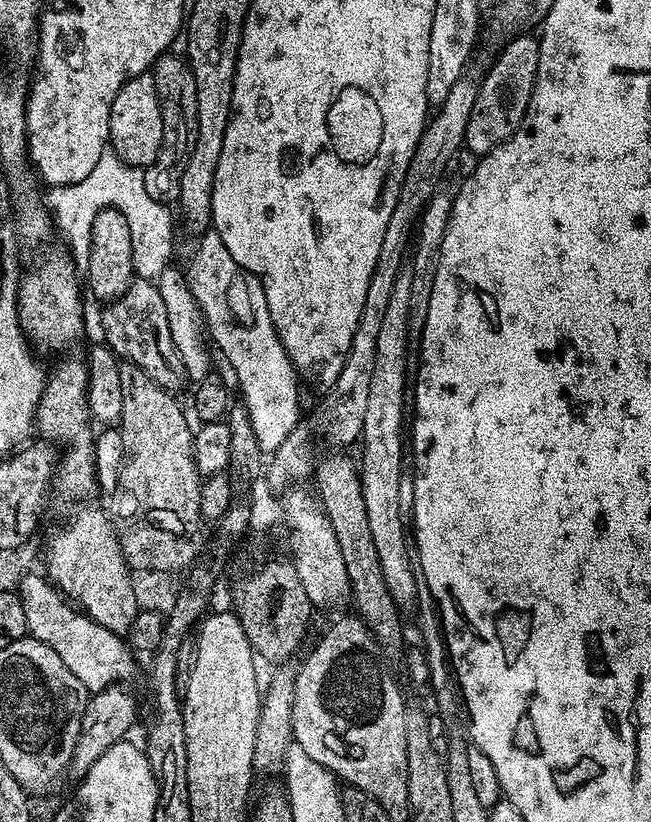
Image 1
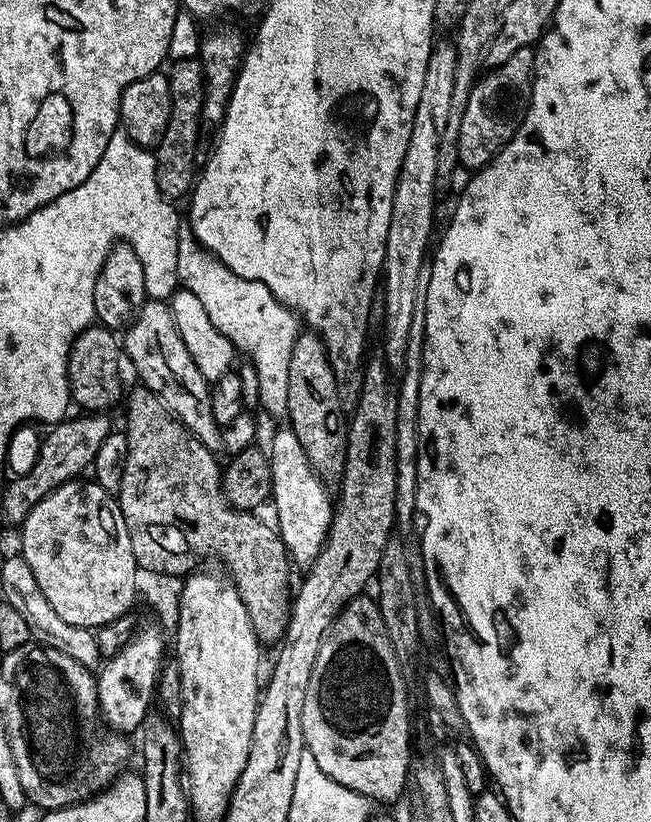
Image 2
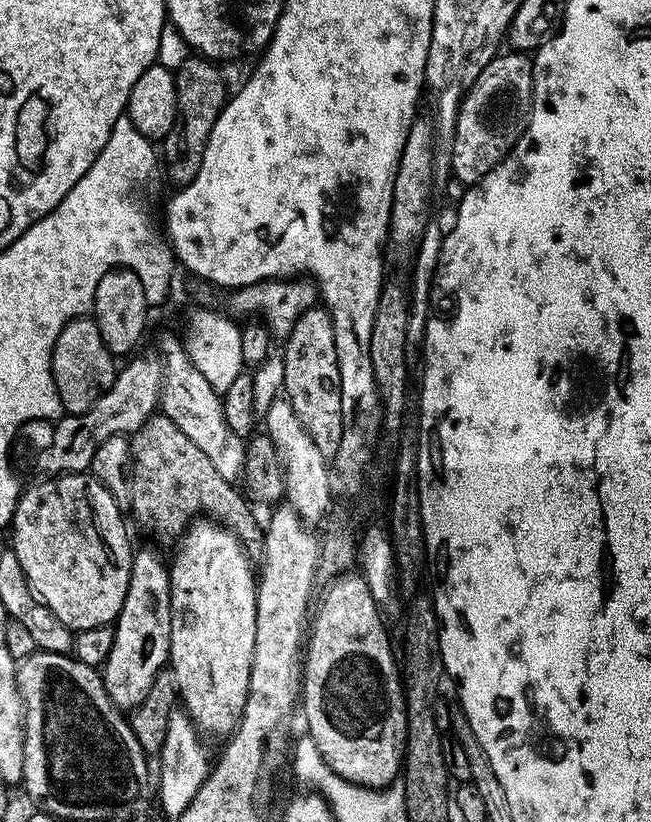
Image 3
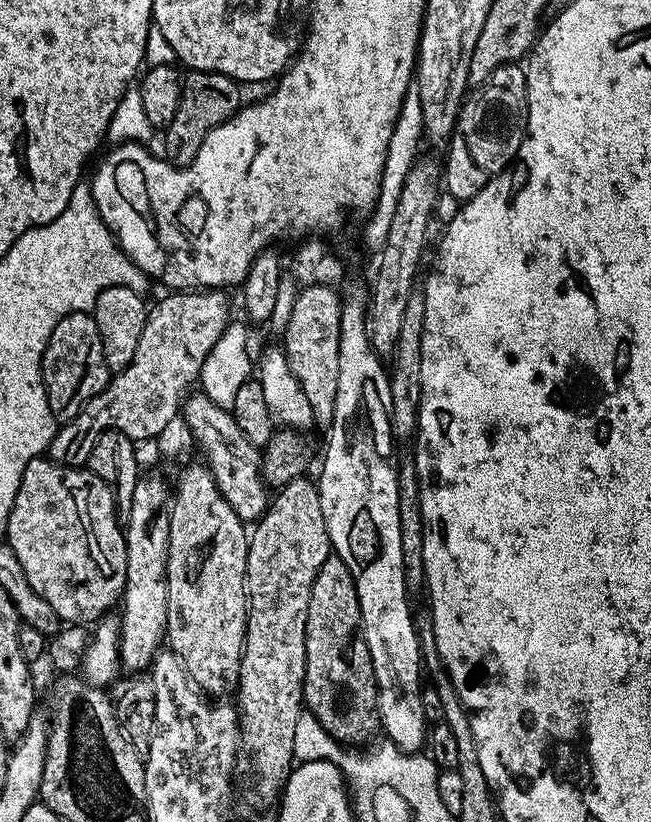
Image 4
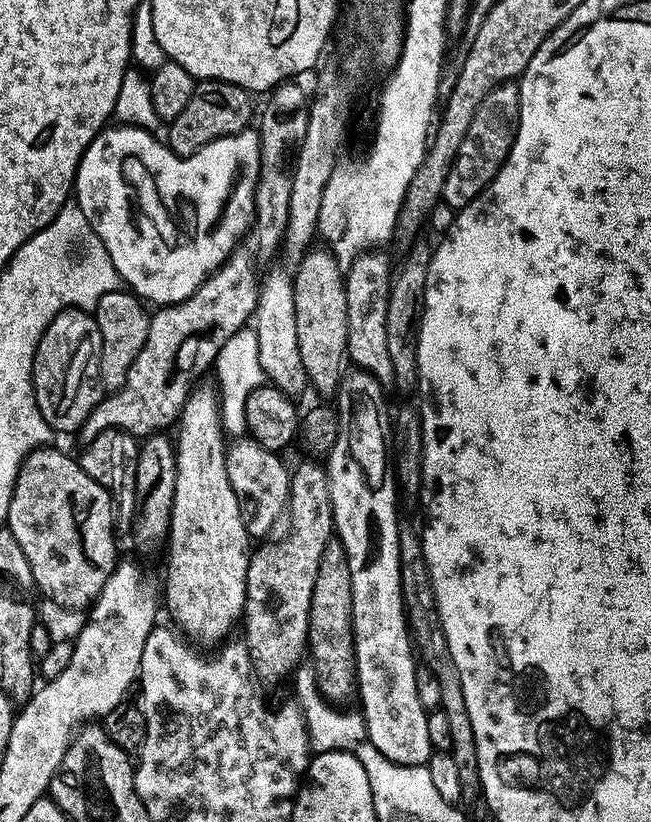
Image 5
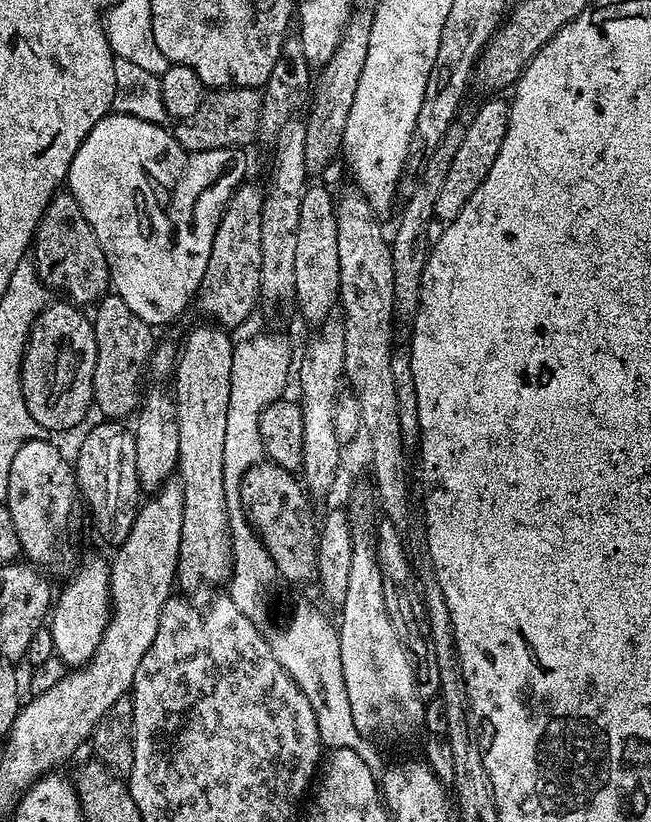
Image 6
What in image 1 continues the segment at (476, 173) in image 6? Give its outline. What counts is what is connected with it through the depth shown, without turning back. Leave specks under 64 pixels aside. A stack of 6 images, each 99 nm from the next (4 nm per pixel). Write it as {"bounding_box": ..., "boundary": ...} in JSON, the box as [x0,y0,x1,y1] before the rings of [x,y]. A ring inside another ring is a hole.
{"bounding_box":[463,34,540,156],"boundary":[[[516,34],[500,52],[500,57],[484,73],[478,98],[474,98],[474,110],[470,122],[466,122],[463,147],[470,149],[475,156],[484,156],[502,142],[506,142],[518,130],[528,109],[538,74],[540,42],[535,35]]]}

